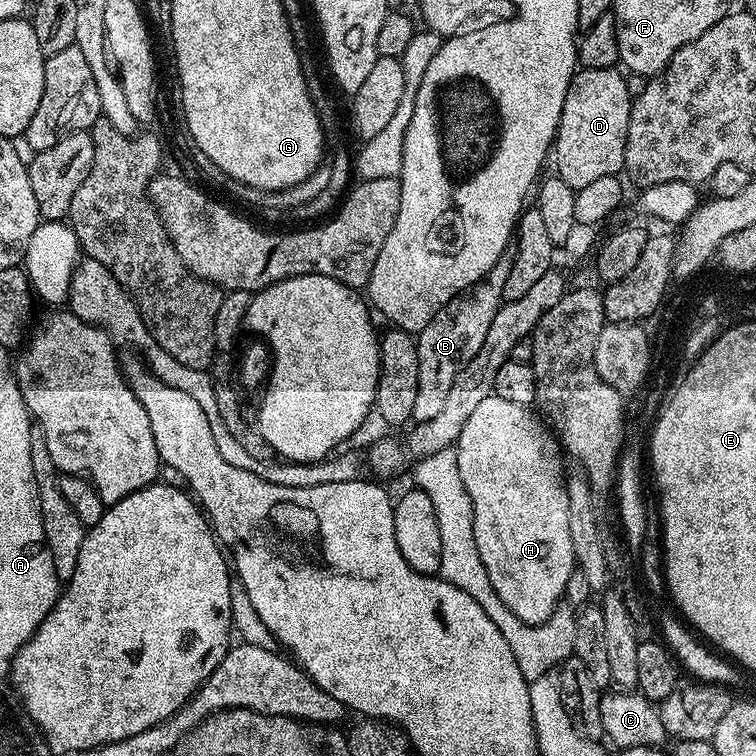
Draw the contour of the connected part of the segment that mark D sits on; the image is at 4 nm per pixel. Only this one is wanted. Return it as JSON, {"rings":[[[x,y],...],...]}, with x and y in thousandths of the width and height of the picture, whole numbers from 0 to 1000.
{"rings":[[[819,89],[798,90],[796,93],[786,93],[784,90],[767,90],[762,99],[758,101],[754,114],[749,119],[749,135],[743,135],[743,156],[735,168],[735,188],[733,192],[733,212],[735,206],[734,231],[743,235],[743,241],[749,241],[749,246],[763,250],[776,246],[779,241],[786,241],[791,235],[802,235],[803,233],[813,233],[825,221],[825,205],[828,204],[828,172],[833,167],[833,146],[839,131],[837,123],[831,123],[831,111],[825,107],[827,97]]]}

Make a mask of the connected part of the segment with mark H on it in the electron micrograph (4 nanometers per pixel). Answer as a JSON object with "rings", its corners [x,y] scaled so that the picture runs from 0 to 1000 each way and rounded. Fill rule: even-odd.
{"rings":[[[653,521],[638,526],[636,534],[627,541],[627,548],[622,548],[616,563],[611,563],[611,574],[603,582],[601,591],[606,601],[606,627],[611,627],[611,643],[616,643],[616,653],[622,653],[622,664],[624,665],[627,717],[632,722],[638,749],[643,749],[648,775],[653,775],[659,791],[690,824],[716,827],[743,799],[747,792],[749,772],[763,750],[759,738],[759,717],[754,717],[754,664],[751,663],[751,638],[749,618],[746,619],[747,604],[743,602],[743,589],[733,575],[731,567],[708,544],[705,544],[706,546],[704,544],[705,541],[700,537],[684,537],[681,532],[669,532],[669,526],[659,526]]]}

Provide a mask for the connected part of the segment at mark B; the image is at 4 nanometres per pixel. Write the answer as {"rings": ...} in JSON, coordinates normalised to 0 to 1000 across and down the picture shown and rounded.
{"rings":[[[676,337],[668,339],[630,376],[623,376],[615,386],[608,386],[579,417],[550,444],[553,463],[553,528],[548,532],[545,556],[554,558],[575,553],[590,537],[595,516],[608,499],[608,491],[618,484],[622,474],[638,463],[648,426],[659,415],[661,403],[668,401],[669,368],[677,351]]]}

